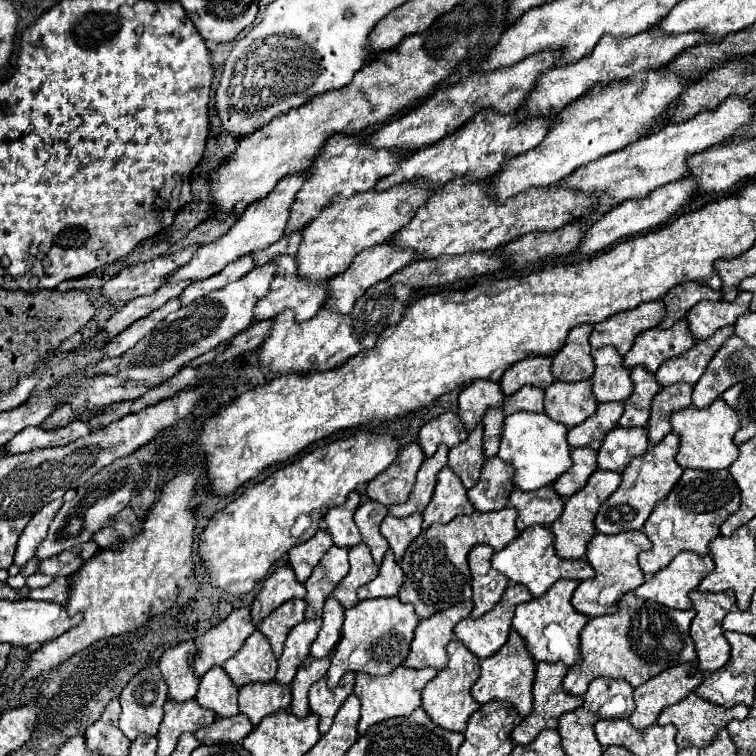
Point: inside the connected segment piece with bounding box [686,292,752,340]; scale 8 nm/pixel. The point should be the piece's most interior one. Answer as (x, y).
(706, 318)

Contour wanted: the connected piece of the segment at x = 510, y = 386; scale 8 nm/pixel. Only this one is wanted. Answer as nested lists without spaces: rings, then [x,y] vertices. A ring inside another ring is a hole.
[[[532,356],[514,364],[508,372],[504,372],[500,386],[506,396],[512,396],[526,384],[534,384],[536,388],[548,388],[556,378],[552,376],[552,358],[548,356]]]

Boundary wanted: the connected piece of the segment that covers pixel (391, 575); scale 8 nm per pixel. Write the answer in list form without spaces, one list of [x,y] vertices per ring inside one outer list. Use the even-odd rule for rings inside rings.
[[[388,550],[384,562],[380,564],[378,576],[358,590],[358,598],[366,600],[366,598],[380,598],[380,596],[396,596],[402,584],[404,584],[404,572],[394,560],[392,550]]]

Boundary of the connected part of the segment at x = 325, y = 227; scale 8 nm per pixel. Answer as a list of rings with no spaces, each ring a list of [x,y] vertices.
[[[418,180],[418,184],[398,184],[398,188],[390,188],[390,192],[372,190],[350,198],[332,200],[332,204],[322,208],[320,214],[302,230],[302,242],[296,254],[298,276],[310,282],[320,282],[344,272],[356,254],[386,242],[394,232],[406,226],[418,206],[426,204],[426,198],[434,190],[436,186],[422,184]]]

